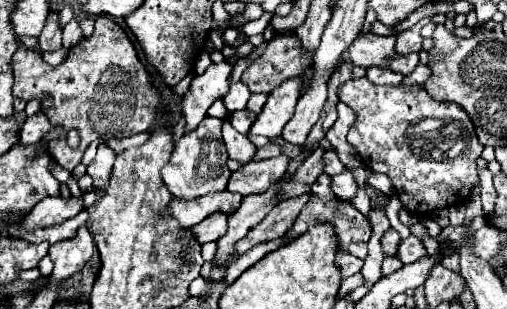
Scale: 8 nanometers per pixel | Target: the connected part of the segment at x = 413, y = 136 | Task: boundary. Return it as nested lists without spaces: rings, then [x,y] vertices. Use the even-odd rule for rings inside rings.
[[[361,77],[347,81],[339,89],[339,99],[357,113],[357,121],[347,133],[347,141],[357,149],[357,155],[365,167],[391,177],[397,195],[407,211],[429,213],[433,209],[443,209],[467,201],[469,191],[477,181],[475,159],[483,151],[467,111],[461,111],[457,103],[437,103],[431,99],[423,85],[377,87],[369,83],[367,77]]]

